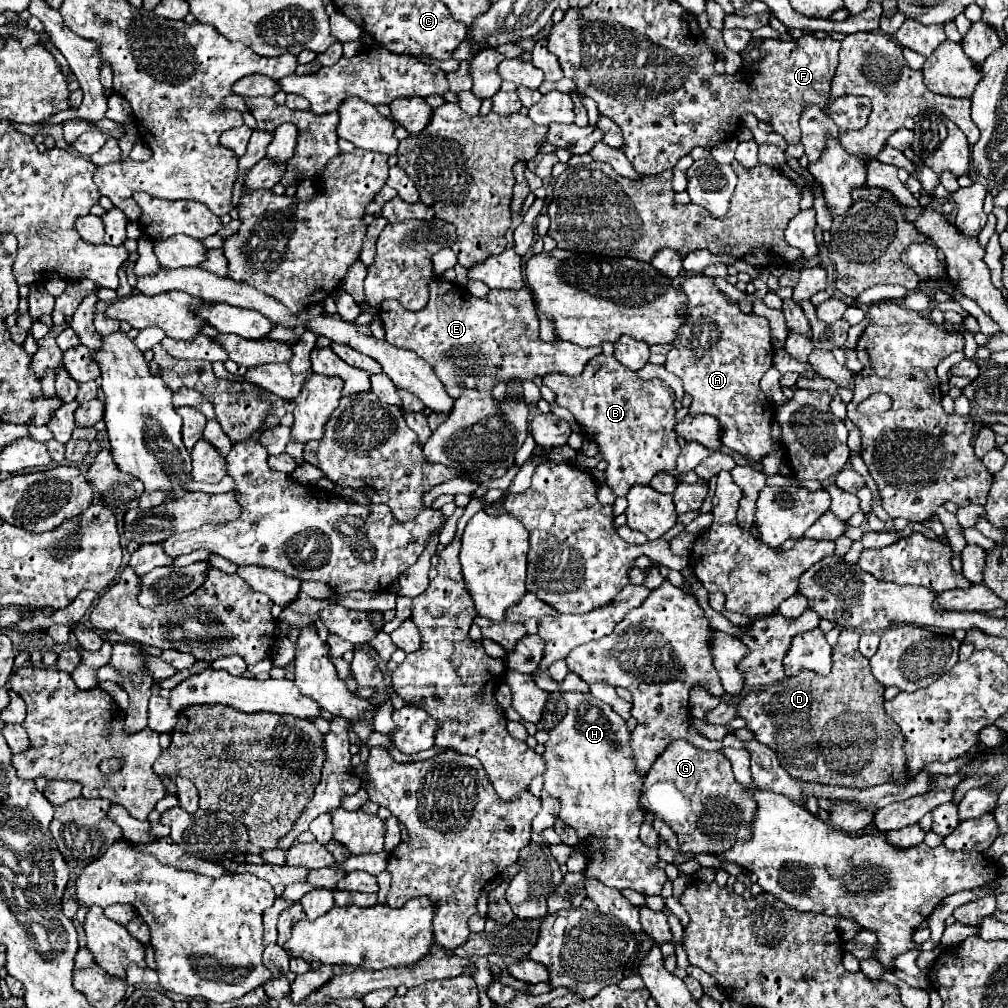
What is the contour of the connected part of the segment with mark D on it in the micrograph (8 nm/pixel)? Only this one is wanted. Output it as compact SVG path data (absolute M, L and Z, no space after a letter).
M841 630L839 642L833 646L833 668L831 668L829 676L817 676L817 674L813 674L813 670L803 670L797 676L787 676L779 684L771 684L767 690L749 692L739 702L733 702L739 718L743 718L747 722L747 728L753 732L755 740L759 740L765 746L769 746L777 754L779 764L797 780L819 782L819 784L837 784L837 786L849 786L849 788L871 788L875 784L885 784L885 782L901 782L901 784L907 782L907 778L905 778L905 752L903 752L901 728L893 722L893 718L889 718L885 714L885 710L883 710L883 686L873 678L869 660L859 652L857 642L859 642L859 632L857 630Z

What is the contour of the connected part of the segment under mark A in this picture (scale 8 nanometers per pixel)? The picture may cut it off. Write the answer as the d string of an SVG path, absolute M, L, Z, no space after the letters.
M691 274L683 280L681 290L689 298L685 326L667 352L665 368L683 380L685 394L691 396L689 414L711 414L721 422L721 442L725 446L761 462L773 448L773 408L759 388L759 380L773 364L769 320L755 312L745 314L729 302L711 276Z

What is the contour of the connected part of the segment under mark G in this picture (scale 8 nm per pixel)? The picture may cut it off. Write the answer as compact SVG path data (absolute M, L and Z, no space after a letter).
M677 740L673 742L665 754L661 754L649 774L645 774L645 782L641 786L641 808L647 812L653 812L657 818L661 818L677 836L679 846L683 852L707 852L707 854L719 854L729 850L737 840L749 838L749 822L755 814L755 802L745 792L747 788L741 786L731 770L731 762L721 752L703 752L689 742Z

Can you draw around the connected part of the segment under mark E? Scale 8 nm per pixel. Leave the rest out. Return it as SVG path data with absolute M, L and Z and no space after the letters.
M439 278L429 284L429 296L431 296L429 304L421 312L409 312L397 300L385 300L379 306L379 316L385 330L385 340L397 348L413 350L417 352L417 356L427 360L451 398L459 398L465 390L493 392L495 384L499 382L535 380L537 376L545 376L547 372L563 372L565 376L579 376L585 364L601 352L601 346L581 348L581 346L573 346L573 342L561 342L561 340L555 340L553 344L545 344L539 338L539 318L533 310L531 294L525 288L489 290L485 298L475 298L467 292L467 288Z

